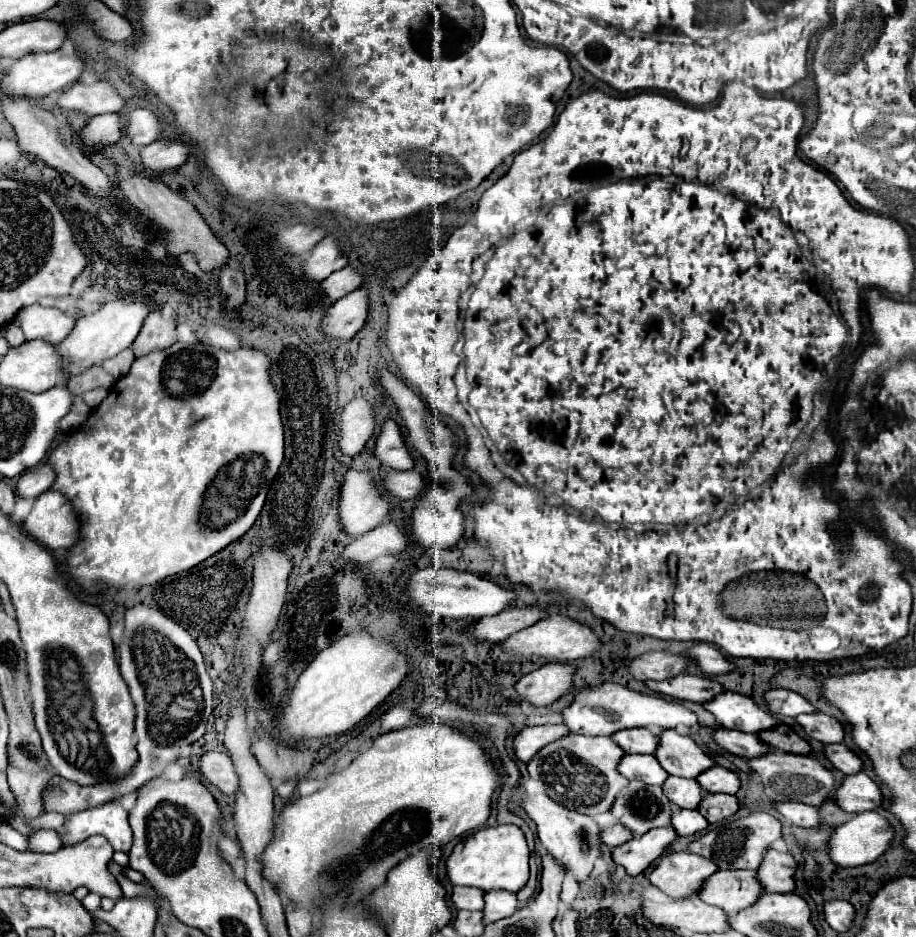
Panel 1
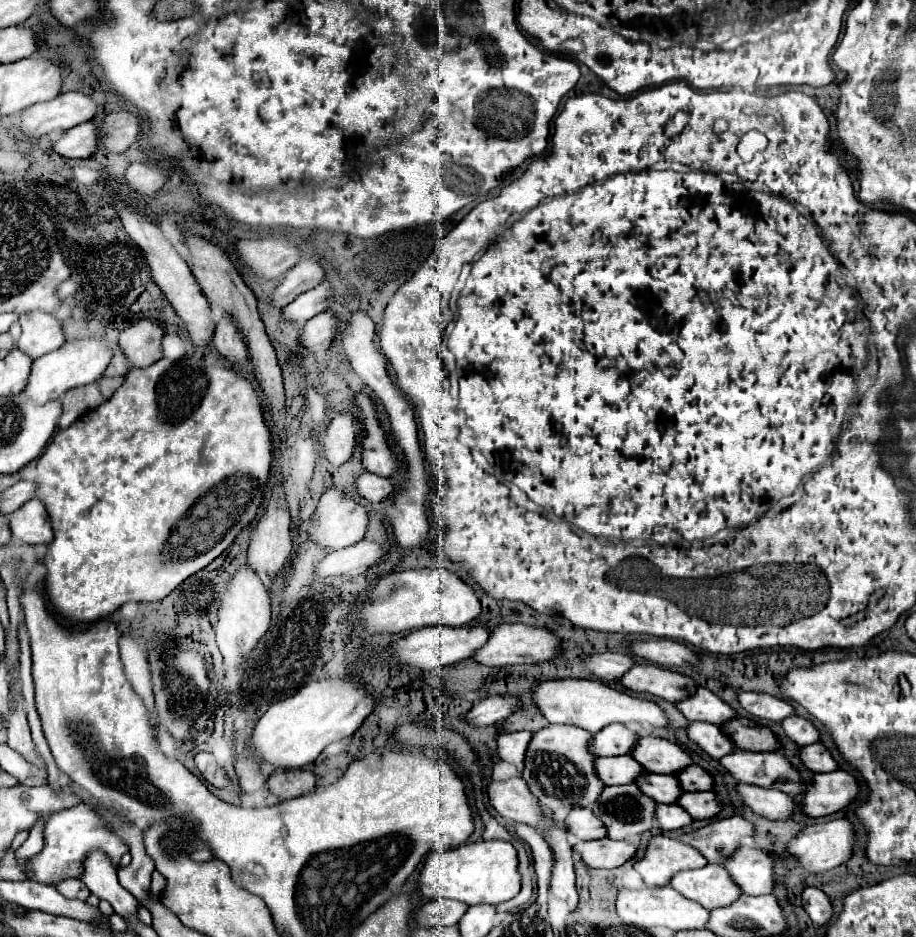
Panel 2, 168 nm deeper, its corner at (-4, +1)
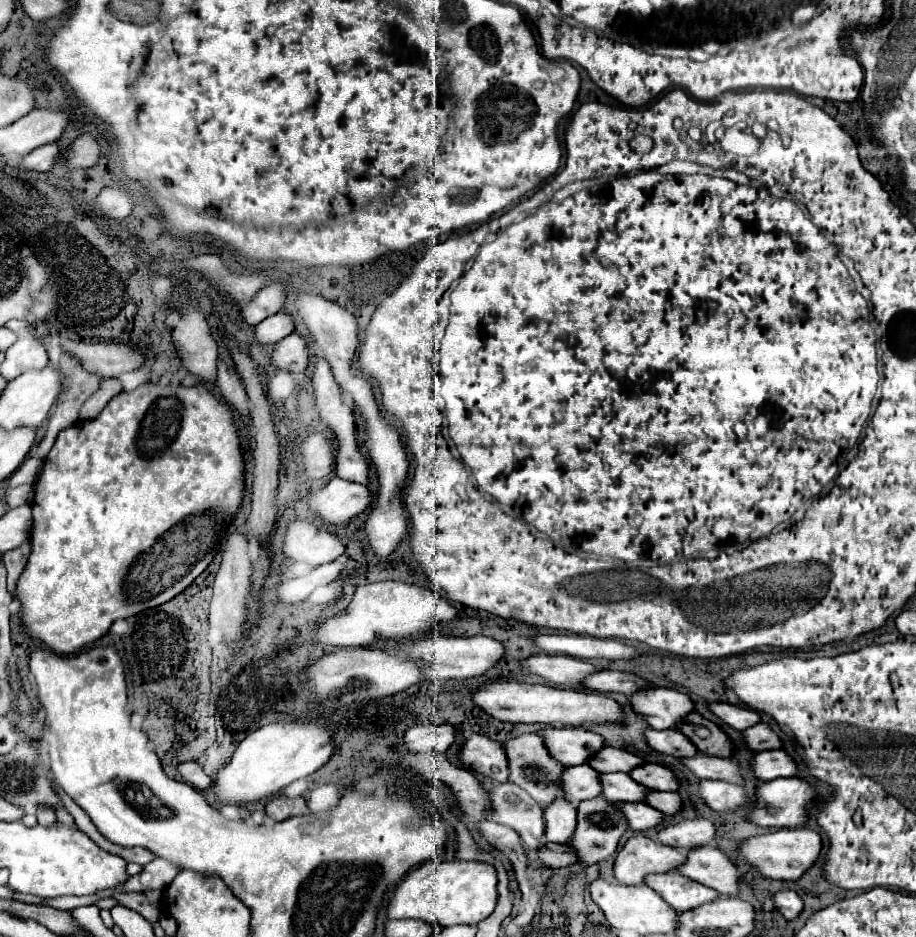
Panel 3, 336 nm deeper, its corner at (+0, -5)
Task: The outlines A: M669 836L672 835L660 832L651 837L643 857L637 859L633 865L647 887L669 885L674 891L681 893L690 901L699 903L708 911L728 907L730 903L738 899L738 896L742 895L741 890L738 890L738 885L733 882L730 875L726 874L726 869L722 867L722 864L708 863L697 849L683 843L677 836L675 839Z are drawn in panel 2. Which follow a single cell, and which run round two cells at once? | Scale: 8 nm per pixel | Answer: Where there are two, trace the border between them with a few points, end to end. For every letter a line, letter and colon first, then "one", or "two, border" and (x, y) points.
A: two, border (708, 863), (699, 868), (679, 870), (668, 880), (668, 884)

